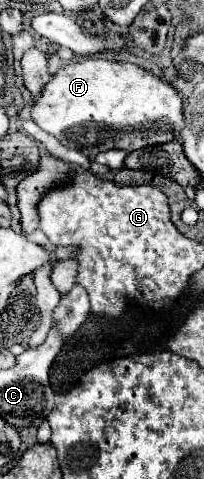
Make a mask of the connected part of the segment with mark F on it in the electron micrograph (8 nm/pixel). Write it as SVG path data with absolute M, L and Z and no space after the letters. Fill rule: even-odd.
M103 57L85 59L59 69L45 85L41 97L33 101L31 117L65 147L79 149L87 157L109 149L131 153L149 145L169 143L177 139L185 123L183 99L171 83L135 63ZM89 121L99 127L77 127Z

